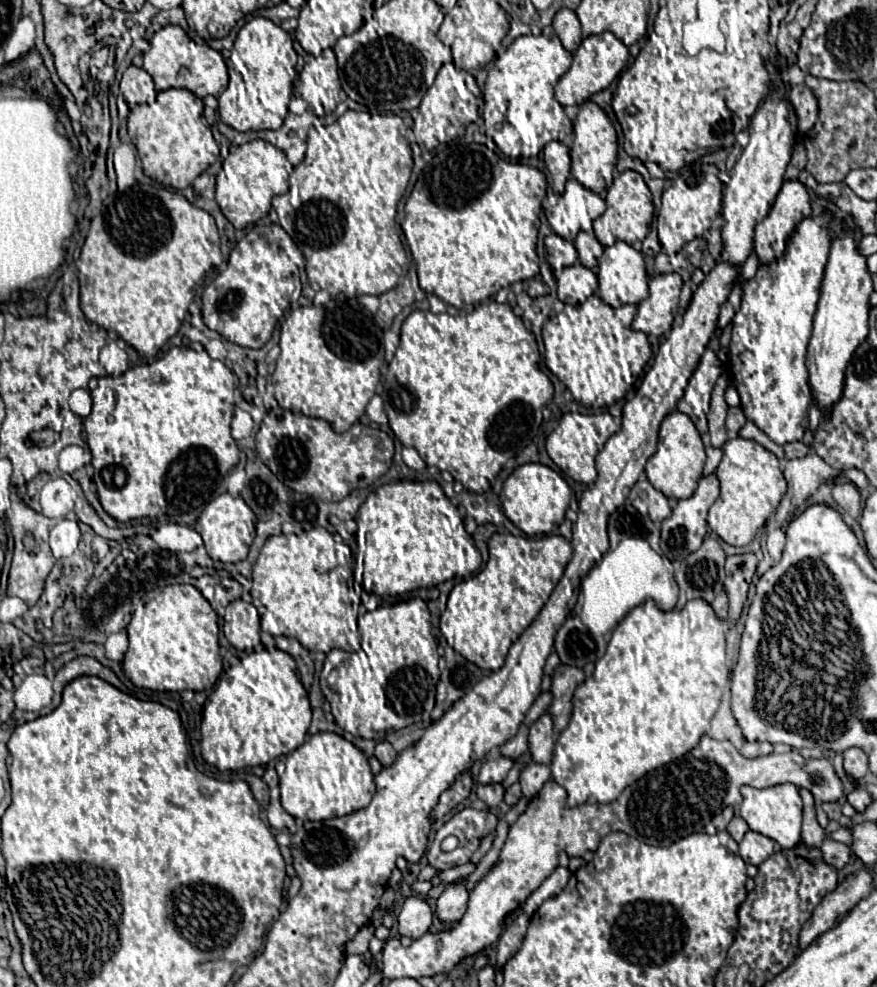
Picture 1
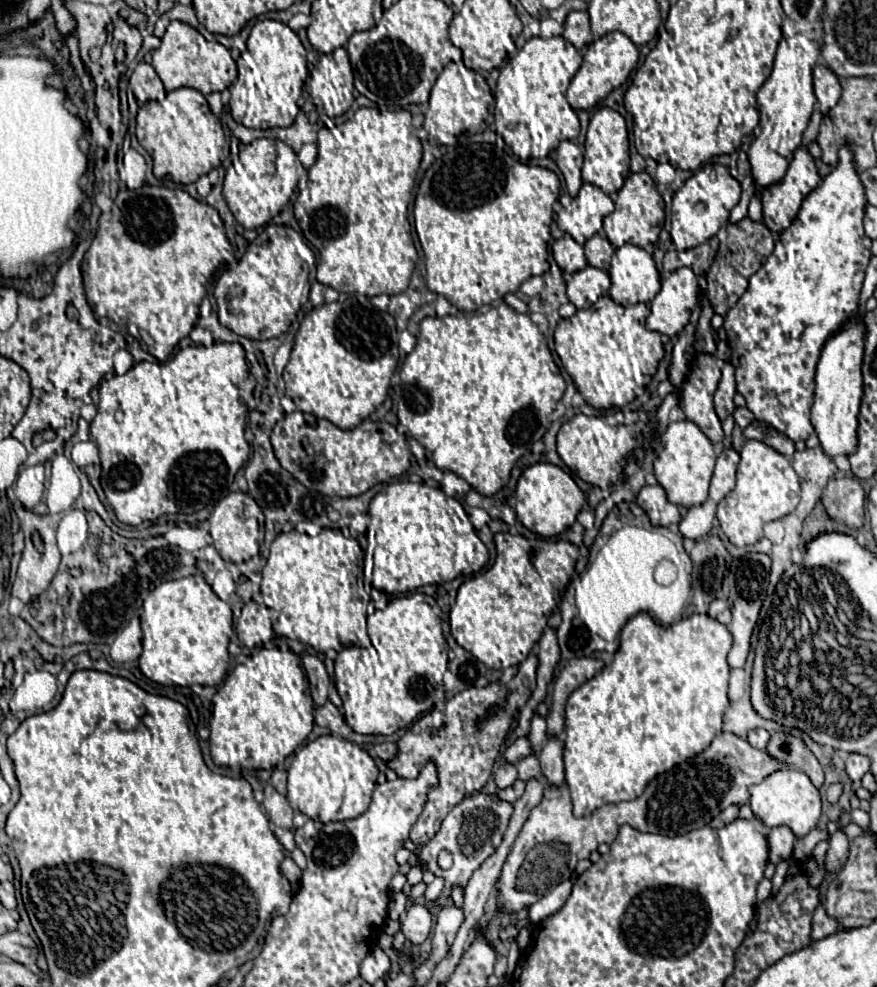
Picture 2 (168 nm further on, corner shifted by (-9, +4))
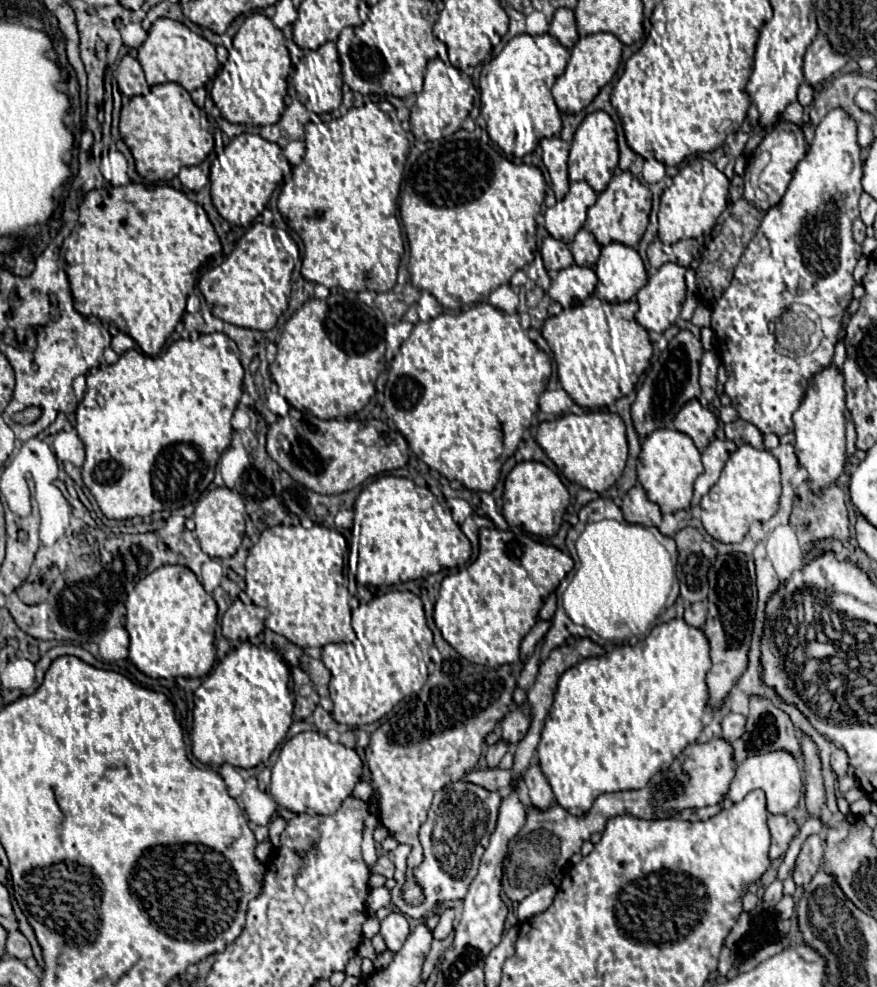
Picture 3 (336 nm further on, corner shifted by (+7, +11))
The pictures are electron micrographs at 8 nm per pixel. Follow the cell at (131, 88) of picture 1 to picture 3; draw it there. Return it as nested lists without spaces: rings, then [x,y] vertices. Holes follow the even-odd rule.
[[[124,56],[118,70],[116,70],[116,80],[118,80],[118,88],[124,96],[136,96],[136,94],[144,94],[148,90],[144,72],[138,64],[136,58],[132,56]]]

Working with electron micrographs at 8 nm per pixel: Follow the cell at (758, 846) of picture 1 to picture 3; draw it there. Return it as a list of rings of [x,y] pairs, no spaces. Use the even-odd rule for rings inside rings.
[[[768,816],[768,828],[772,834],[772,846],[768,856],[770,860],[776,860],[788,850],[788,844],[798,832],[798,826],[790,816]]]

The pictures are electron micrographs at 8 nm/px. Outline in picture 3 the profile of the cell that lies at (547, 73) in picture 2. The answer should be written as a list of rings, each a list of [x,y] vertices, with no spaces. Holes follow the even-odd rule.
[[[550,34],[514,36],[504,50],[484,64],[480,74],[480,116],[486,120],[490,138],[504,150],[506,158],[530,154],[542,138],[560,136],[560,110],[550,94],[554,80],[564,72],[570,52]]]

